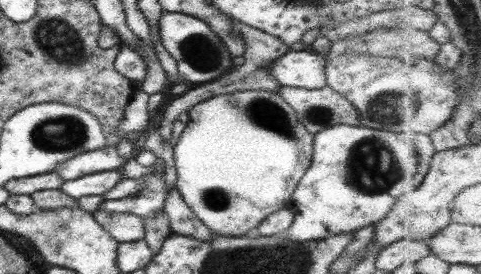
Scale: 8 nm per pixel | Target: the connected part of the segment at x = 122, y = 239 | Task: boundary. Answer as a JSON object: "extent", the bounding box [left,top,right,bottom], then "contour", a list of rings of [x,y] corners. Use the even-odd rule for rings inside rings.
{"extent":[91,211,144,243],"contour":[[[94,211],[91,215],[100,228],[118,243],[134,242],[144,238],[144,222],[135,213]]]}

